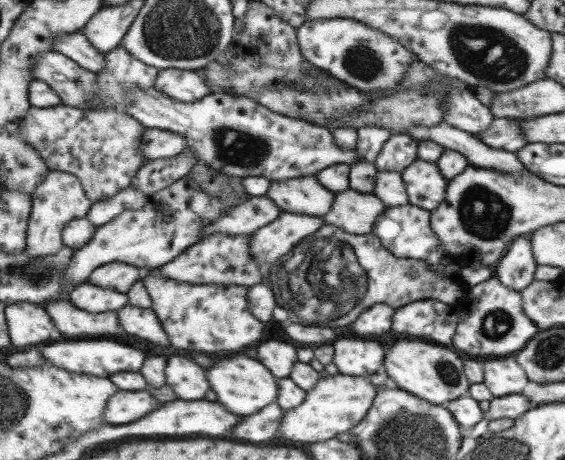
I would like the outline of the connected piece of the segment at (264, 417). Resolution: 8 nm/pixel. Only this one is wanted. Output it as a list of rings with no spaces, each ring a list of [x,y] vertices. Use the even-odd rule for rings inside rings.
[[[277,402],[273,403],[273,407],[267,407],[265,411],[261,411],[261,415],[249,415],[243,417],[245,423],[241,423],[241,427],[237,427],[237,435],[239,439],[245,441],[273,441],[279,437],[279,427],[281,421],[284,421],[285,411]]]

